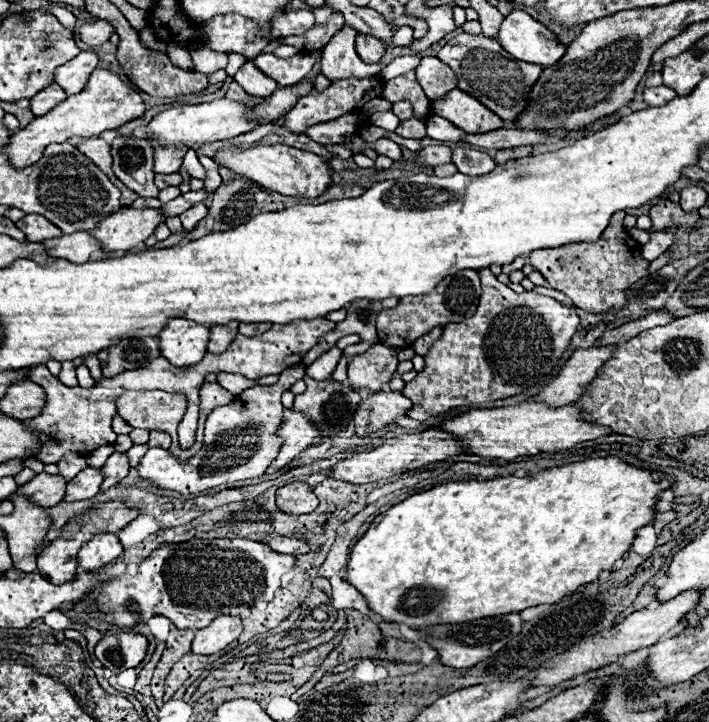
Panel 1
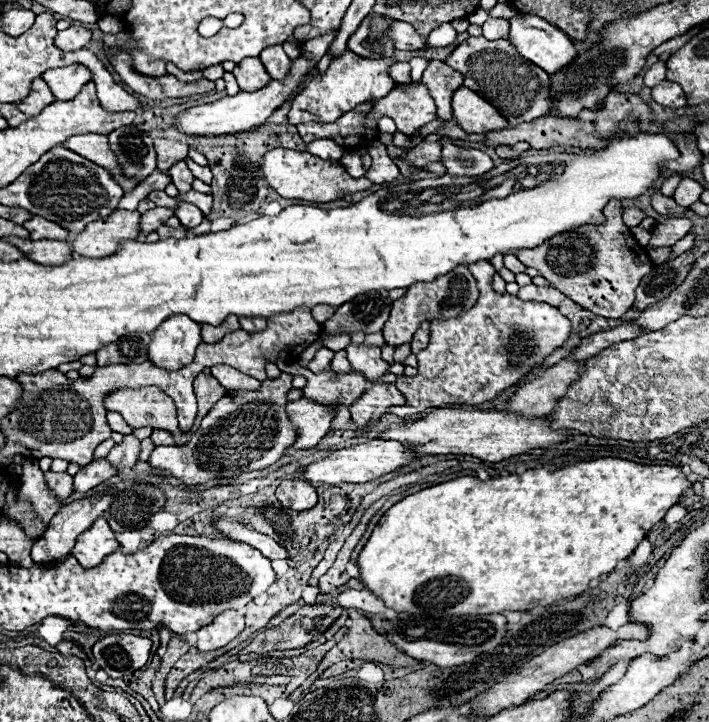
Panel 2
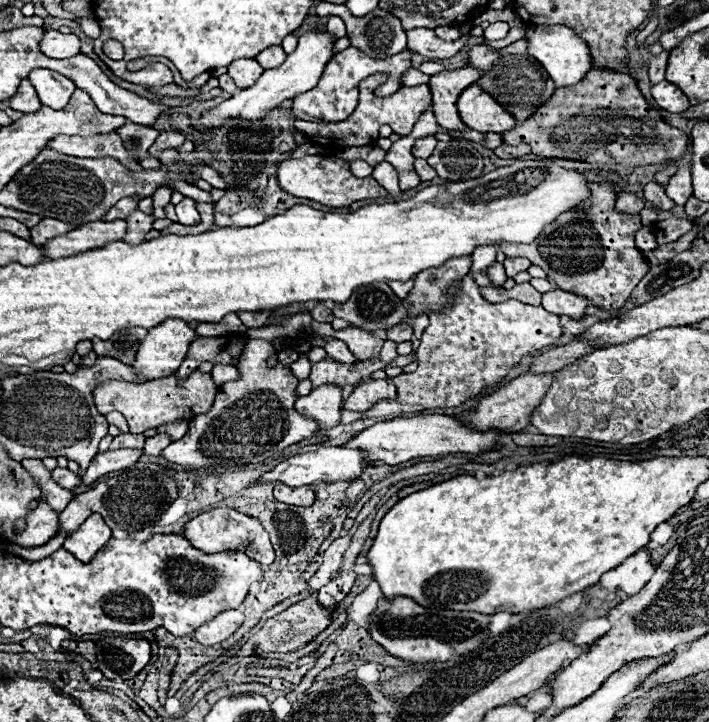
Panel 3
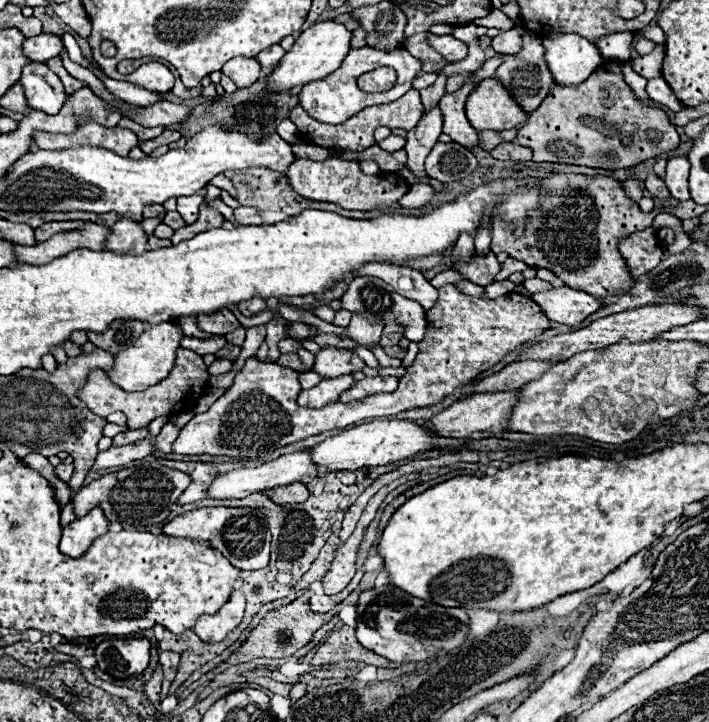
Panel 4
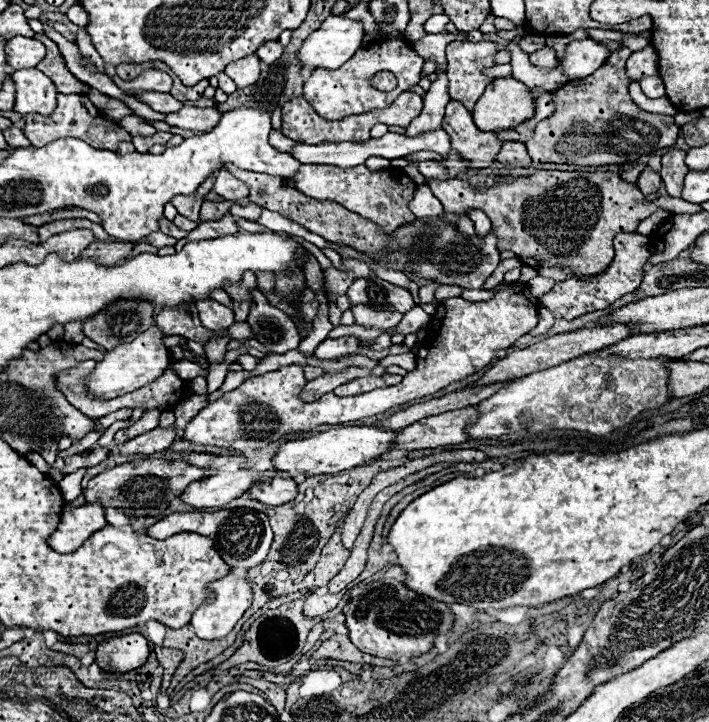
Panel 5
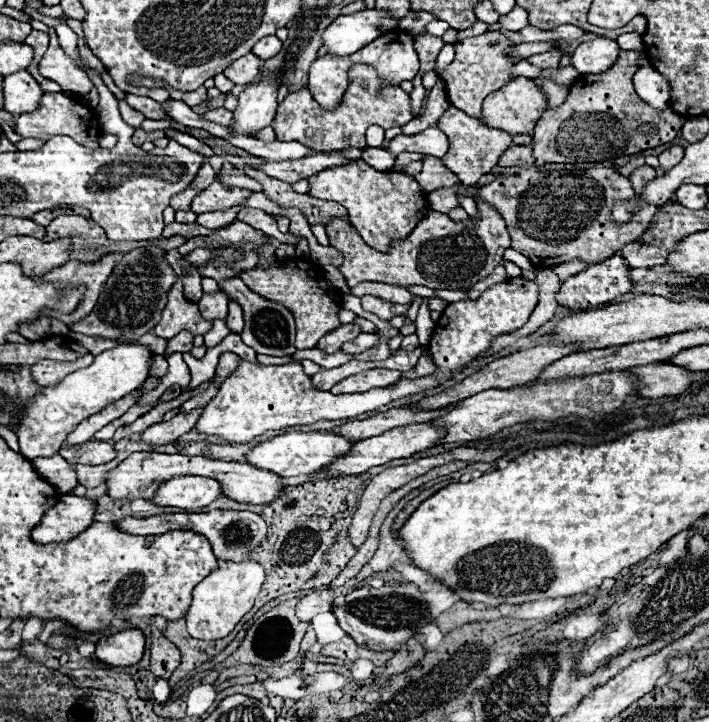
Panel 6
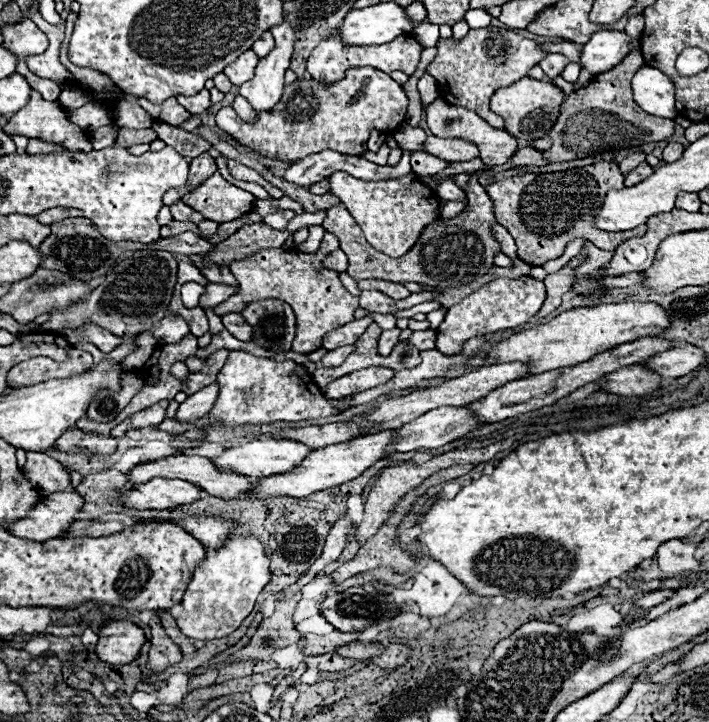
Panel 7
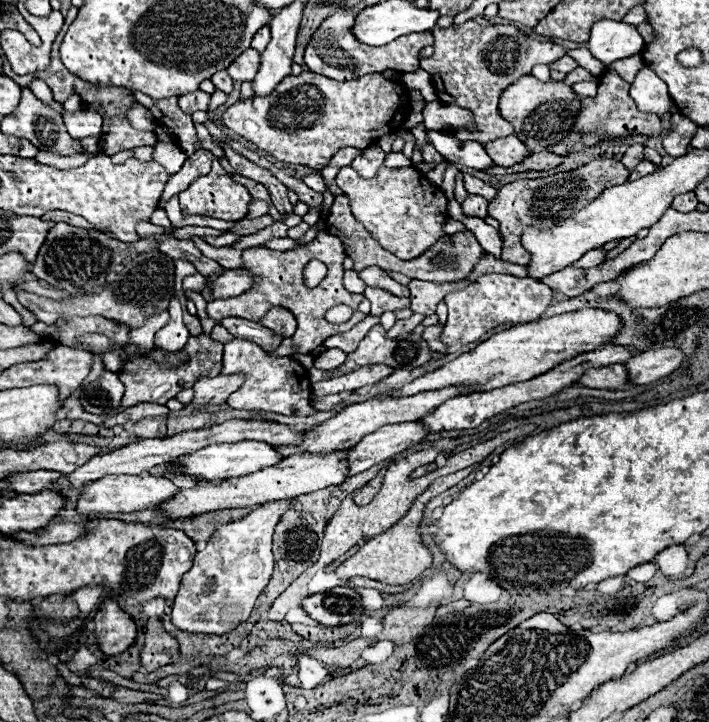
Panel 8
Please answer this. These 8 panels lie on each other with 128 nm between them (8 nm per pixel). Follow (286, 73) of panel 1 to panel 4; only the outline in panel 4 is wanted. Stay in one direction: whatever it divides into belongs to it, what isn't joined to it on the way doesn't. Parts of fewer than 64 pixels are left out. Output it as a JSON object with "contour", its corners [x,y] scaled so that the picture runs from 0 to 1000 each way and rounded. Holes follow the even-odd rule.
{"contour":[[[386,61],[384,66],[370,69],[370,72],[361,78],[361,83],[364,83],[370,91],[389,91],[392,83],[398,83],[401,75],[403,75],[403,69],[401,69],[395,61]]]}

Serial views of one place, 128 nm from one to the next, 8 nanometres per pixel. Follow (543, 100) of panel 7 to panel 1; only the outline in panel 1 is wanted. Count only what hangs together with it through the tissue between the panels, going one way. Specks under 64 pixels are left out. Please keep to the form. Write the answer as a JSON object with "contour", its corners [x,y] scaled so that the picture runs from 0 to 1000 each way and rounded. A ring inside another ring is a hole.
{"contour":[[[640,122],[626,136],[615,139],[612,150],[618,161],[635,166],[654,183],[691,183],[691,177],[711,175],[711,166],[705,166],[669,133],[654,130],[649,122]]]}

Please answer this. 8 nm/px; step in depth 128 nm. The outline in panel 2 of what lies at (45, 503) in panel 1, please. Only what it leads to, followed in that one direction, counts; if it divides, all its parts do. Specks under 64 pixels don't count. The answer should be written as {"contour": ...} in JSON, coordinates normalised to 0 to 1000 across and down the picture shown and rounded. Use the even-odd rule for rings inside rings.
{"contour":[[[65,654],[65,668],[68,668],[68,676],[73,676],[73,681],[79,687],[85,687],[87,693],[96,690],[104,679],[102,673],[102,659],[93,657],[93,654]]]}

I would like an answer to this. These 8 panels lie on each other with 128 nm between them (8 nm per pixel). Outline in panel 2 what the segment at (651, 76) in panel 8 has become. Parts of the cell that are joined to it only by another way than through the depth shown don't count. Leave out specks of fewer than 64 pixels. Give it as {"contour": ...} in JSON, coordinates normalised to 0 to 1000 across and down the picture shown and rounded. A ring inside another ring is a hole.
{"contour":[[[937,111],[920,122],[920,136],[928,144],[942,147],[942,150],[965,150],[968,147],[968,133],[965,133],[962,122],[951,114],[942,114],[942,111]]]}

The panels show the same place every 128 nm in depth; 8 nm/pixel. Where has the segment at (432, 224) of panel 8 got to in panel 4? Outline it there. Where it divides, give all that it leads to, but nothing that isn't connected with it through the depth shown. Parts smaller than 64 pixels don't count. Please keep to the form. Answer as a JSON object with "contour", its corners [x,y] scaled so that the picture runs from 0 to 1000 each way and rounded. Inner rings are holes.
{"contour":[[[420,219],[403,238],[409,258],[429,274],[446,277],[446,280],[468,280],[477,283],[488,291],[544,291],[544,288],[556,288],[561,291],[564,283],[561,277],[575,269],[578,255],[564,247],[559,238],[547,238],[539,244],[528,241],[519,244],[508,235],[505,224],[491,224],[491,222],[474,222],[474,219],[463,219],[454,224],[437,222],[437,219]]]}

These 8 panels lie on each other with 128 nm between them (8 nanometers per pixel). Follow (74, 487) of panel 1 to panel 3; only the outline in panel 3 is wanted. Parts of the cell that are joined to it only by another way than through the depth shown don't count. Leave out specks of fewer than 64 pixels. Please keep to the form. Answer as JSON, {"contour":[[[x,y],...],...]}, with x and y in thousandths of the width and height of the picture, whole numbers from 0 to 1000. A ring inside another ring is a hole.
{"contour":[[[189,620],[141,626],[141,629],[135,629],[135,634],[127,640],[121,657],[116,659],[116,670],[130,670],[133,665],[138,665],[141,659],[147,659],[152,654],[183,648],[189,640],[195,640],[195,634],[200,629],[203,629],[203,623],[189,623]]]}

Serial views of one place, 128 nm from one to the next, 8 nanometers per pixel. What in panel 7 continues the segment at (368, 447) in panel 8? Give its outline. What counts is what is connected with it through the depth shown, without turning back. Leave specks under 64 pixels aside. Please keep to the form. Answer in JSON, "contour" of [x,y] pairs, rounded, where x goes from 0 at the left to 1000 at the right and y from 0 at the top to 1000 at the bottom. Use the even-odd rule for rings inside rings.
{"contour":[[[657,562],[618,565],[561,593],[550,620],[544,620],[544,629],[578,626],[590,620],[621,620],[671,593],[677,593],[677,587],[663,576]]]}

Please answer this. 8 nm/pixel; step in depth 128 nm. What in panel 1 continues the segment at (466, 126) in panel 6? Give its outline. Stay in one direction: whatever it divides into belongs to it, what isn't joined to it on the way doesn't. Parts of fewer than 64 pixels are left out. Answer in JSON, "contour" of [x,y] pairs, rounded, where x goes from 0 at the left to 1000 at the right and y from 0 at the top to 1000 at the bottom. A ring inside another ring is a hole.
{"contour":[[[598,78],[592,91],[587,94],[587,105],[606,139],[618,139],[623,130],[646,119],[640,100],[629,89],[623,89],[615,78]]]}

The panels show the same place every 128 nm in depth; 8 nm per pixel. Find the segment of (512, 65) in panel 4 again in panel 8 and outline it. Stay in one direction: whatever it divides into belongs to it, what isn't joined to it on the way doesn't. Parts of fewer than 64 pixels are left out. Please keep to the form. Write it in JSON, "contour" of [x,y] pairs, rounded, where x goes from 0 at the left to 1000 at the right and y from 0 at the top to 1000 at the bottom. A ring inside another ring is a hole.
{"contour":[[[795,78],[787,86],[776,89],[776,94],[779,94],[779,111],[795,111],[801,100],[815,94],[815,86],[810,80],[804,80],[804,78]]]}

